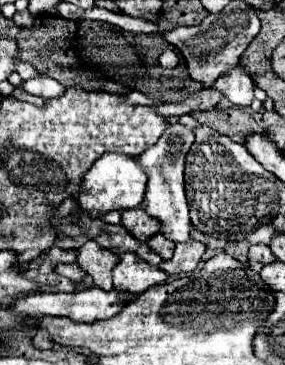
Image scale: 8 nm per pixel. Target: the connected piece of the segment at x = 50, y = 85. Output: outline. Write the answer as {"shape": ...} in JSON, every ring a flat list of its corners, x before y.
{"shape":[[38,75,38,79,22,81,20,87,26,93,32,93,32,95,38,95,38,97,44,97,44,99,56,99,56,97,60,97,66,91,64,85,60,85,58,81,46,77,46,75]]}

